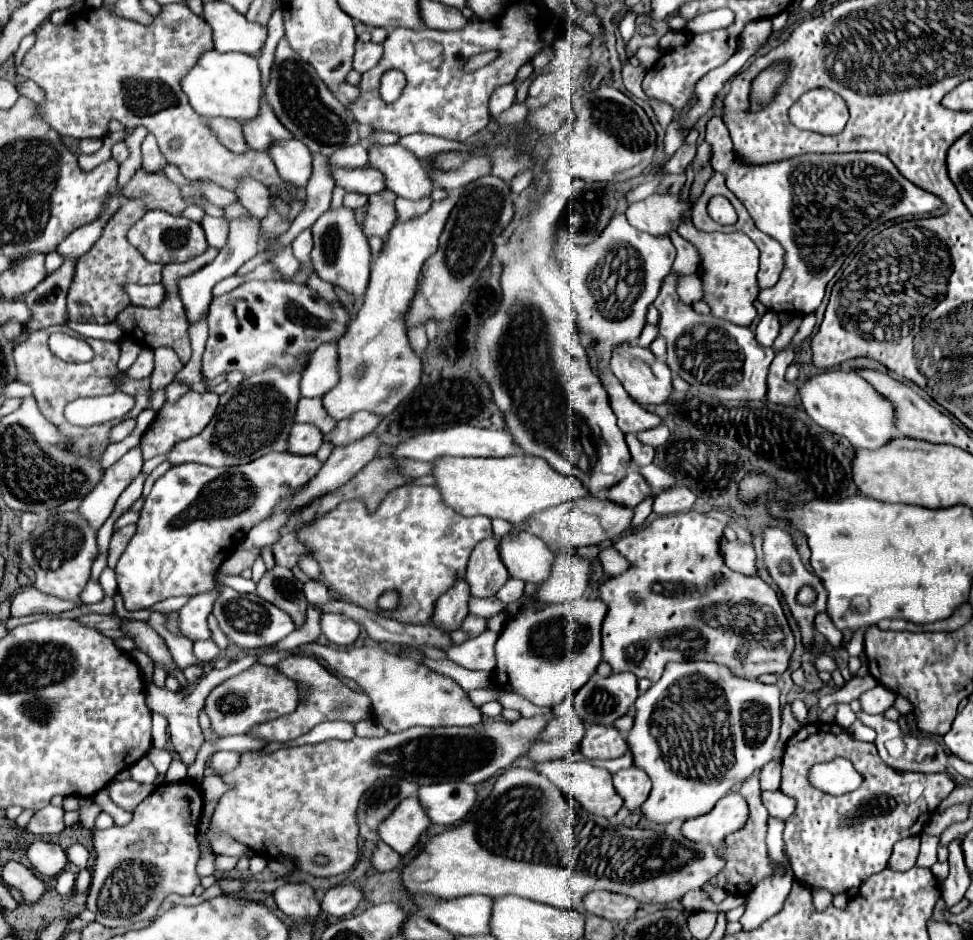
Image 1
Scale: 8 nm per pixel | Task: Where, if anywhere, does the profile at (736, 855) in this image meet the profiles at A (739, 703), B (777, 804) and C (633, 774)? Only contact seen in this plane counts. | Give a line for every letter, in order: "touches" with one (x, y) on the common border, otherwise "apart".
A: touches (747, 777)
B: touches (764, 805)
C: apart

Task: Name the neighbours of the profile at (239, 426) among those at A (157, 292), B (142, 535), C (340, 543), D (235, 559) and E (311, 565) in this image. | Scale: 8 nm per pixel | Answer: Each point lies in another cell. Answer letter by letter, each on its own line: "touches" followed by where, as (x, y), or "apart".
A: apart
B: touches (230, 465)
C: apart
D: apart
E: apart

